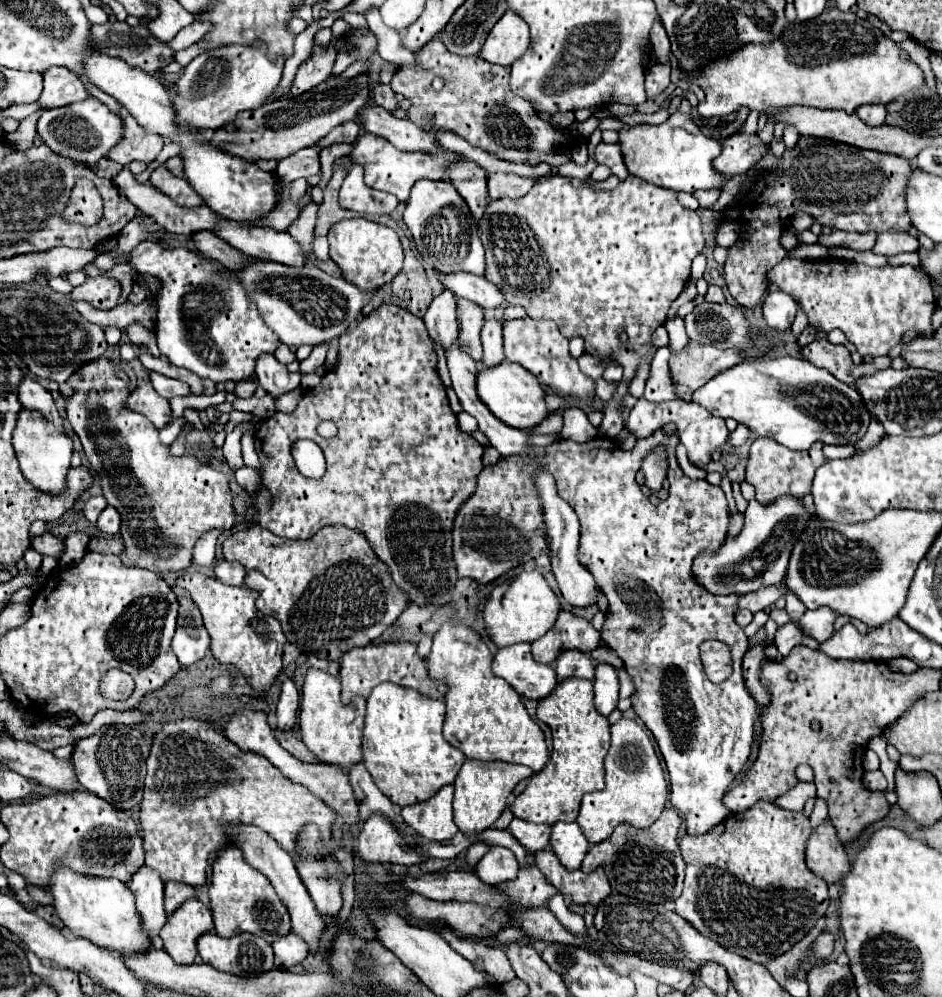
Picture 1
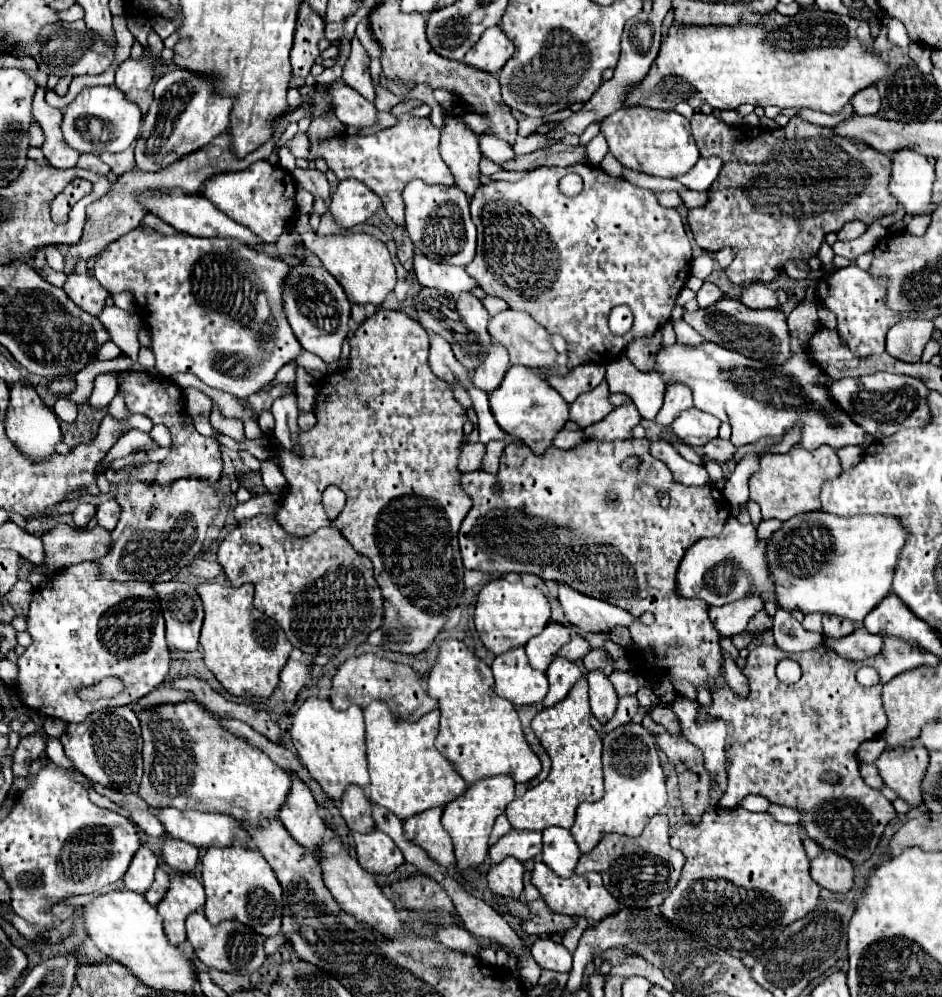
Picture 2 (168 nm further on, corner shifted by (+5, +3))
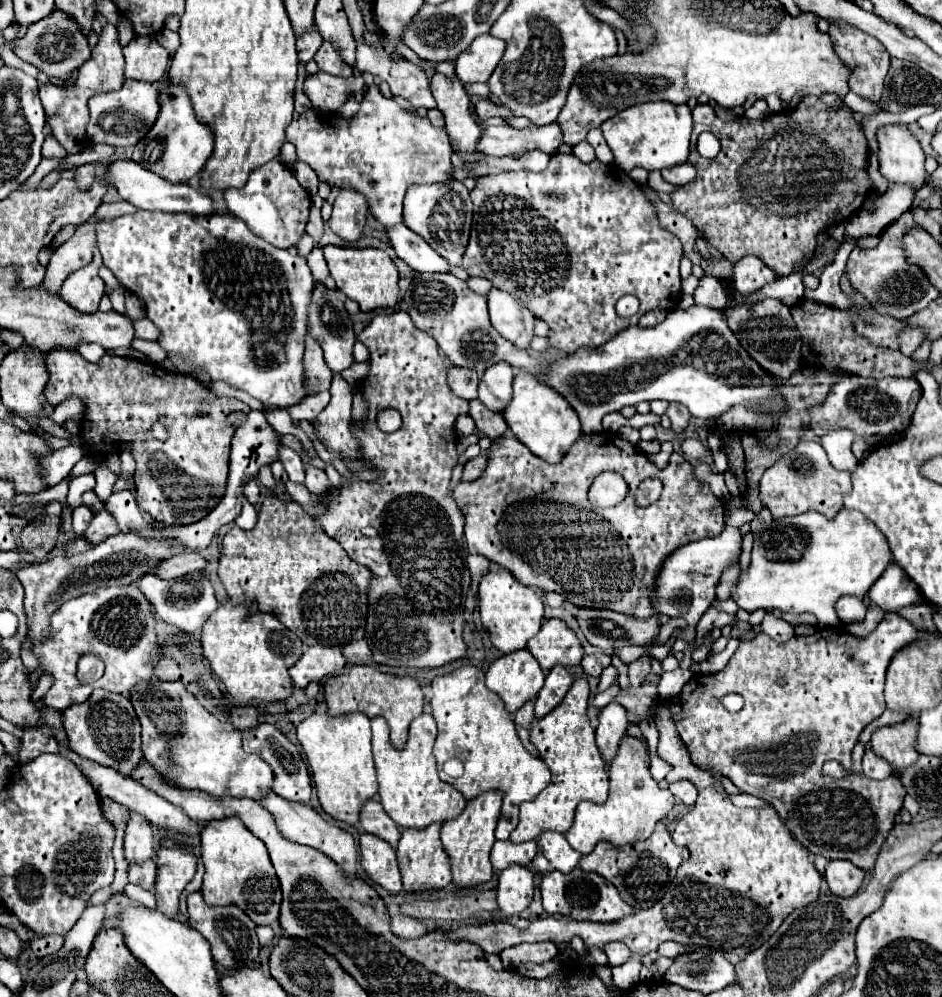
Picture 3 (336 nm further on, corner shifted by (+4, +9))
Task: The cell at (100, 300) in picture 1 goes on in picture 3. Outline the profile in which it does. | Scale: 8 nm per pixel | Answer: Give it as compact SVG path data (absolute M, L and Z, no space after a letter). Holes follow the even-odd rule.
M95 250L93 260L67 276L67 280L61 286L63 298L69 298L69 304L81 312L97 312L99 300L105 294L105 284L99 276L101 268L101 253Z

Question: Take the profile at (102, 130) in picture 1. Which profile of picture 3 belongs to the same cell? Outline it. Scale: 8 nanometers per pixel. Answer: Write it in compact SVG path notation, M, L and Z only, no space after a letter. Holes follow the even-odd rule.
M125 80L119 90L99 92L89 98L89 112L91 118L87 122L87 138L91 142L111 144L115 148L125 148L137 144L153 126L157 118L157 94L159 90L147 82L133 82Z

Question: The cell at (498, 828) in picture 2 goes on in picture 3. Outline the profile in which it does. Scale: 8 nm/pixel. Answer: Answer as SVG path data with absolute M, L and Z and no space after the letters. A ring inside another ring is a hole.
M471 664L459 666L453 672L435 678L431 688L431 708L439 728L433 752L439 776L453 784L467 801L493 788L503 790L505 798L495 836L497 840L507 840L519 822L519 804L533 800L551 782L549 768L541 758L535 758L525 750L511 714L501 698L487 690L485 674L481 670Z

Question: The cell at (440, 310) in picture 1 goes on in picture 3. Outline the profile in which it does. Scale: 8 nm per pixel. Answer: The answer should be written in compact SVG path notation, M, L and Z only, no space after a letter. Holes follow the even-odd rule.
M447 362L447 384L451 386L451 390L465 398L465 400L473 400L477 398L477 384L479 384L479 374L469 370L469 368L461 368L461 366L453 366Z

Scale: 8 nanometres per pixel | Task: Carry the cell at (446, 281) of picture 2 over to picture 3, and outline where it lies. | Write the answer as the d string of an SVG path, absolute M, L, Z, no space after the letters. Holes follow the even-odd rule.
M405 224L387 230L387 236L397 256L405 260L407 266L413 268L415 272L429 272L429 274L449 272L449 262L441 258L419 234L409 230Z

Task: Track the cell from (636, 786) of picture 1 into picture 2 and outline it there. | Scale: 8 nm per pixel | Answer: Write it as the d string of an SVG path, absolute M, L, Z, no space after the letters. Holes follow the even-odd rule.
M624 724L604 736L604 784L606 794L598 802L582 802L576 812L576 822L570 828L582 854L590 852L604 834L624 834L630 838L640 836L644 826L668 802L666 778L660 766L654 736L642 724Z

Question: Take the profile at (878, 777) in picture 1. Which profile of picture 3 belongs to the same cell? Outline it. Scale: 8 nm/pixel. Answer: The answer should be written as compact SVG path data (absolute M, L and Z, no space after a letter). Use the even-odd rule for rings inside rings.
M867 748L865 756L863 756L863 774L867 778L875 778L875 780L885 780L893 774L893 768L887 762L881 762L871 748Z

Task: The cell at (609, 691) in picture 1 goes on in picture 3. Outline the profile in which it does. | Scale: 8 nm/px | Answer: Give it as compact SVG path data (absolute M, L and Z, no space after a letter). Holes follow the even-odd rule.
M613 700L599 712L599 726L595 730L597 734L597 746L605 758L605 762L611 762L613 754L617 752L617 742L621 740L621 734L627 730L627 712L625 708Z

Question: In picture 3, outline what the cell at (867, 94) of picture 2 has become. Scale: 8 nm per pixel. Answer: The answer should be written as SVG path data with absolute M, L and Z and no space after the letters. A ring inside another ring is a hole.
M845 22L831 24L829 34L833 38L833 44L837 48L839 58L847 58L847 64L853 70L853 74L849 78L851 90L855 94L859 94L861 98L867 98L867 100L877 104L881 98L881 92L883 92L885 74L889 70L889 52L885 50L885 46L881 46L881 42L877 42L877 38L869 38L869 34L865 34L863 30L857 30L853 26L845 26Z

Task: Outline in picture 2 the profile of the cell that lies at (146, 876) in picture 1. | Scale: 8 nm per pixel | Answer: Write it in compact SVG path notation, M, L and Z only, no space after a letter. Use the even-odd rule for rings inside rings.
M142 846L136 850L136 856L132 858L132 864L128 866L128 872L124 874L124 884L128 890L134 890L138 894L144 894L150 884L154 882L154 870L156 870L156 854Z

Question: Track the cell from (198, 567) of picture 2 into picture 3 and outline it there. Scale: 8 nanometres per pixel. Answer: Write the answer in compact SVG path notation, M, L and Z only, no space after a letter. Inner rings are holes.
M179 552L173 558L167 558L167 562L161 562L161 566L157 566L157 576L161 578L177 578L177 576L185 576L191 572L199 572L205 570L209 566L209 562L197 554L197 552Z

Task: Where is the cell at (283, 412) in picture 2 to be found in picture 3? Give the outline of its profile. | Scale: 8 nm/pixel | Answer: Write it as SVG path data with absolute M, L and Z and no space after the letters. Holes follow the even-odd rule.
M307 450L301 452L301 460L303 460L303 466L305 466L305 482L303 484L307 486L307 490L311 494L321 494L321 490L325 490L325 486L329 486L325 472L311 464L311 456L307 454Z

